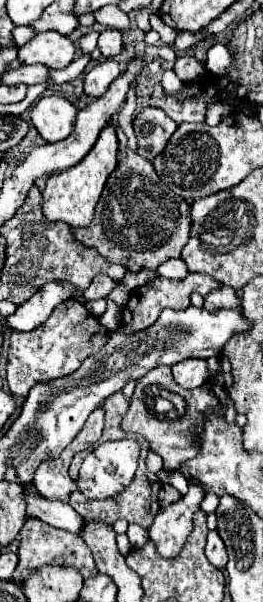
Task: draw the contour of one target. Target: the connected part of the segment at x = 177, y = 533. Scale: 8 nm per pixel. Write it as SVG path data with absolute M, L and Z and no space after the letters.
M190 484L190 492L180 502L160 508L160 514L156 514L152 526L148 528L148 534L156 542L160 556L174 558L180 554L188 534L192 532L192 516L196 510L200 510L202 498L204 490Z

